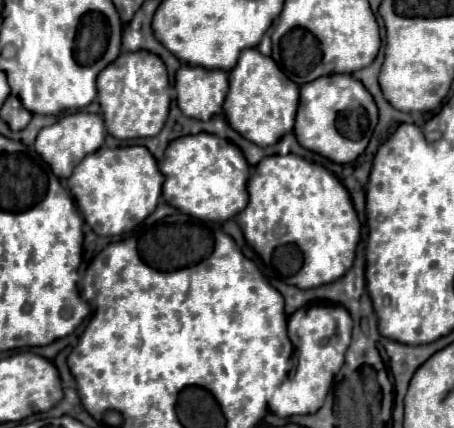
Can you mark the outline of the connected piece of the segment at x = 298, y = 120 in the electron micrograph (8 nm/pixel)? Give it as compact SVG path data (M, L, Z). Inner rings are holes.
M332 74L316 78L300 88L300 106L296 112L294 134L298 142L338 164L354 162L368 146L374 126L378 122L378 108L370 92L350 74ZM352 110L364 110L366 116L348 114Z

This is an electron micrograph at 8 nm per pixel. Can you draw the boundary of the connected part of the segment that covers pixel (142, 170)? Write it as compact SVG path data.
M146 146L100 148L98 152L88 154L68 178L68 188L84 220L98 236L116 236L142 224L142 220L156 210L162 184L164 174L158 170L156 160Z

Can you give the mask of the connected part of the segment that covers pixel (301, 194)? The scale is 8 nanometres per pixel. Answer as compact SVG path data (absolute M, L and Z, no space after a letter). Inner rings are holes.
M296 154L266 156L260 160L248 182L248 208L240 216L240 226L246 242L256 248L264 264L272 266L286 284L298 288L316 288L344 276L354 262L360 238L360 220L342 182L324 166Z

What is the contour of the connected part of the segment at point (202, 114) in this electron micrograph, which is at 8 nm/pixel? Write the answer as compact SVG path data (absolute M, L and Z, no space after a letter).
M182 64L176 72L176 100L180 110L198 120L210 120L222 110L228 92L228 74L224 70L206 70L202 66Z

